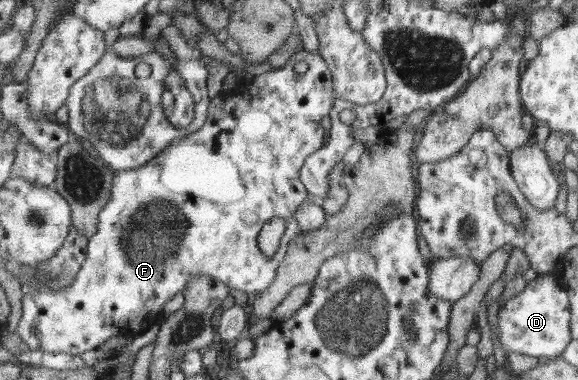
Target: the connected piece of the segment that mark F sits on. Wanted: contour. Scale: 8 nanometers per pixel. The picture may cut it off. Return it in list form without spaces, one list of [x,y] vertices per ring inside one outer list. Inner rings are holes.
[[[303,48],[285,66],[250,78],[250,83],[243,90],[235,92],[235,96],[231,96],[225,105],[221,95],[217,94],[211,101],[208,119],[201,127],[201,130],[174,140],[165,151],[141,168],[129,171],[115,169],[111,199],[101,211],[98,231],[90,237],[88,255],[79,274],[76,276],[76,281],[62,290],[36,290],[31,293],[24,293],[21,300],[23,313],[17,327],[23,342],[29,346],[30,350],[42,350],[43,352],[59,354],[65,352],[71,355],[79,355],[83,354],[83,352],[98,349],[111,336],[137,336],[137,334],[147,330],[151,324],[158,323],[160,317],[163,316],[166,304],[173,300],[179,292],[183,293],[186,291],[192,276],[201,274],[214,276],[225,282],[228,287],[247,293],[251,298],[260,292],[265,292],[274,283],[276,276],[278,276],[279,267],[282,266],[284,258],[286,258],[290,242],[302,232],[301,225],[297,223],[297,218],[295,218],[295,213],[303,203],[307,202],[307,196],[309,196],[308,188],[302,179],[302,169],[306,166],[307,159],[325,146],[325,128],[321,126],[321,120],[325,116],[330,116],[335,99],[334,76],[330,66],[327,65],[321,54],[311,54],[309,50]],[[299,62],[305,62],[309,66],[304,74],[297,74],[295,72],[295,66]],[[275,216],[285,220],[286,228],[281,237],[277,254],[273,258],[269,258],[259,248],[257,236],[259,236],[261,228],[267,222],[271,222],[271,218],[275,218]]]

